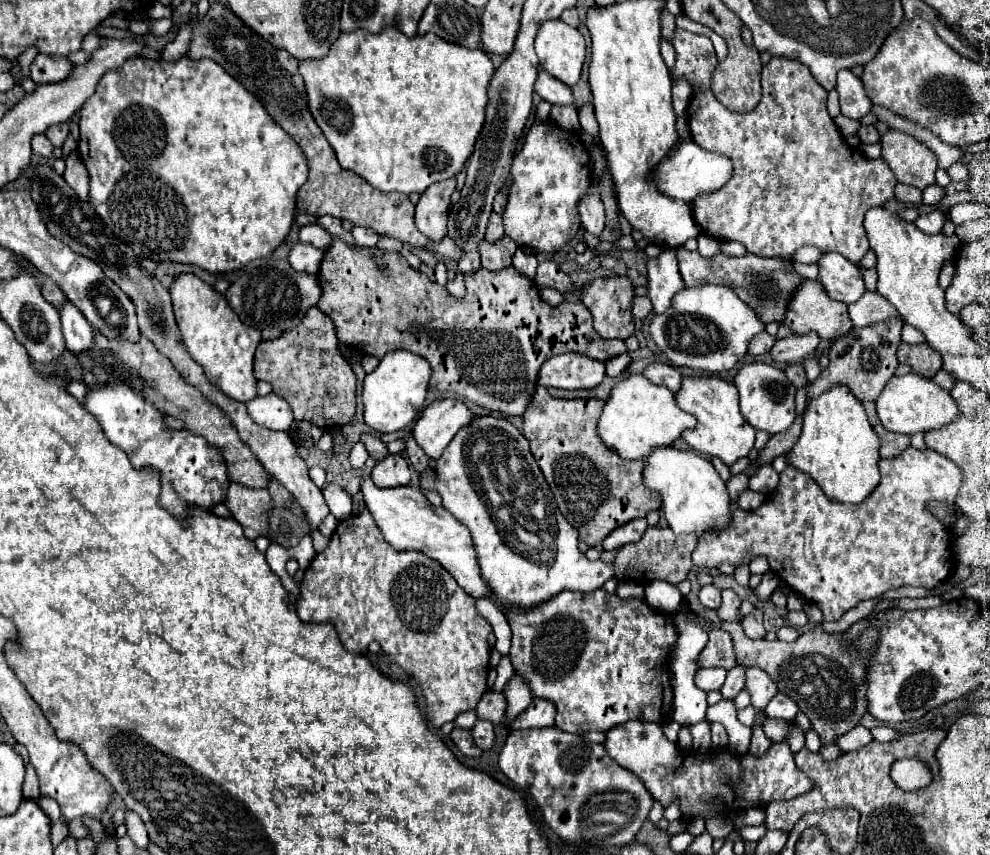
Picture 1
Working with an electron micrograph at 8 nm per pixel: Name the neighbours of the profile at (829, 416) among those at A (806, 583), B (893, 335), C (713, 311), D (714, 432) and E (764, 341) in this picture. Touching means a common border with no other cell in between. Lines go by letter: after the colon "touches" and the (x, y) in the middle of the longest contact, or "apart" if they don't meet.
A: touches (834, 498)
B: touches (834, 387)
C: apart
D: apart
E: apart

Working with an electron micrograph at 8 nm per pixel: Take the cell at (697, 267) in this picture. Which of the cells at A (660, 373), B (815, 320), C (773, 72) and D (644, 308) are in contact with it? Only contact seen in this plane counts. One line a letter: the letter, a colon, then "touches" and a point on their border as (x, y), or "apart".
A: apart
B: touches (791, 300)
C: touches (768, 256)
D: apart

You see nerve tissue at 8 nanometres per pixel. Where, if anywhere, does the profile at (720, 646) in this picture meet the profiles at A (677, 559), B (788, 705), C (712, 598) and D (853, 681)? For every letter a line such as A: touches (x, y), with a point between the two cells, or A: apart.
A: apart
B: apart
C: apart
D: touches (732, 641)

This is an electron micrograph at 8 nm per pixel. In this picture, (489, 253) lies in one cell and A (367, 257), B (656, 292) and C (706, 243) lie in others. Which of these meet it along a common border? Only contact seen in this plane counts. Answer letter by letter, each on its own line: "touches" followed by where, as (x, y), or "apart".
A: touches (492, 270)
B: apart
C: apart

